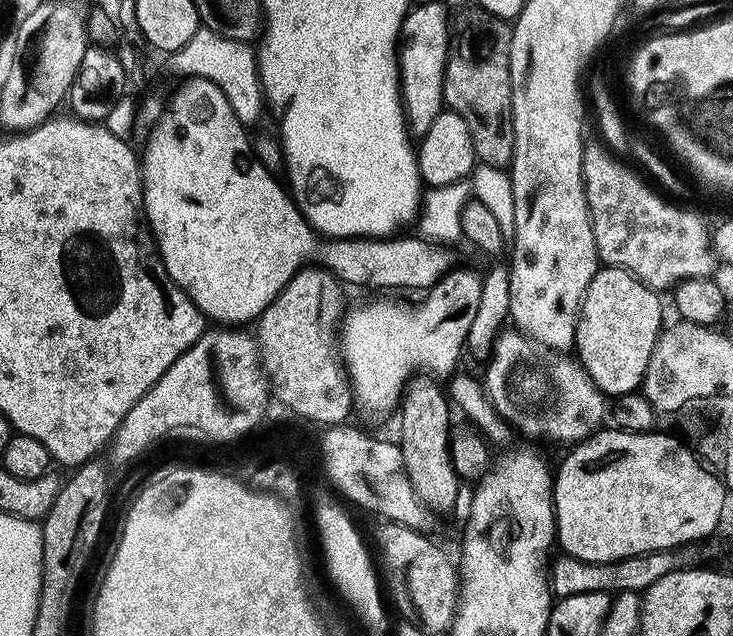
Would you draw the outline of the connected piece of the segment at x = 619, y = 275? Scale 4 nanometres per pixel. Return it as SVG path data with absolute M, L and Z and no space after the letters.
M604 266L594 274L580 307L580 319L576 321L574 352L580 365L590 374L594 386L598 386L605 397L615 398L627 392L637 391L643 385L656 339L665 323L664 308L656 296L659 295L646 287L637 276L631 276L621 268Z

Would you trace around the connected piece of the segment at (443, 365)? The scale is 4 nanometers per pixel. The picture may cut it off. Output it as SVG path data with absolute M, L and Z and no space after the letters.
M453 267L433 288L427 289L425 300L416 305L407 304L404 300L368 300L357 308L349 307L344 313L338 339L340 354L352 381L352 394L357 405L368 412L397 411L405 393L408 381L419 373L430 373L436 378L448 378L457 371L456 363L460 352L465 351L470 334L470 322L478 314L478 302L482 299L484 281L481 273L471 272L468 268Z

